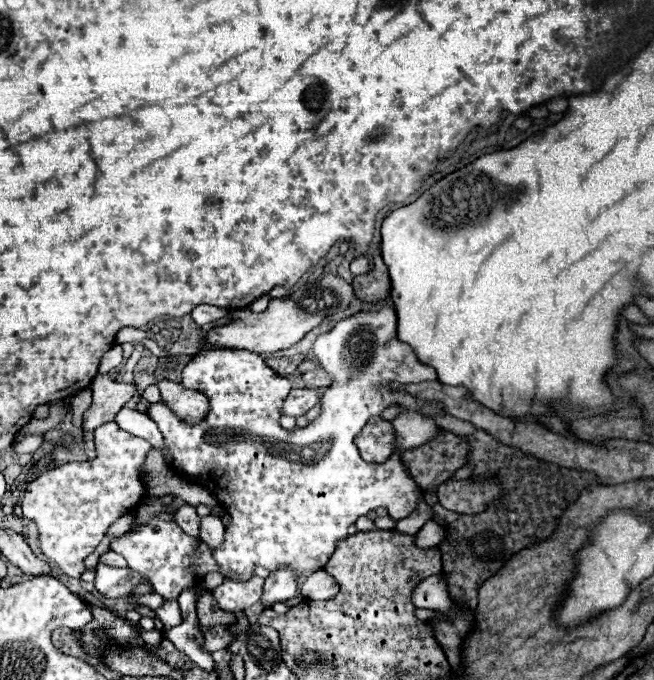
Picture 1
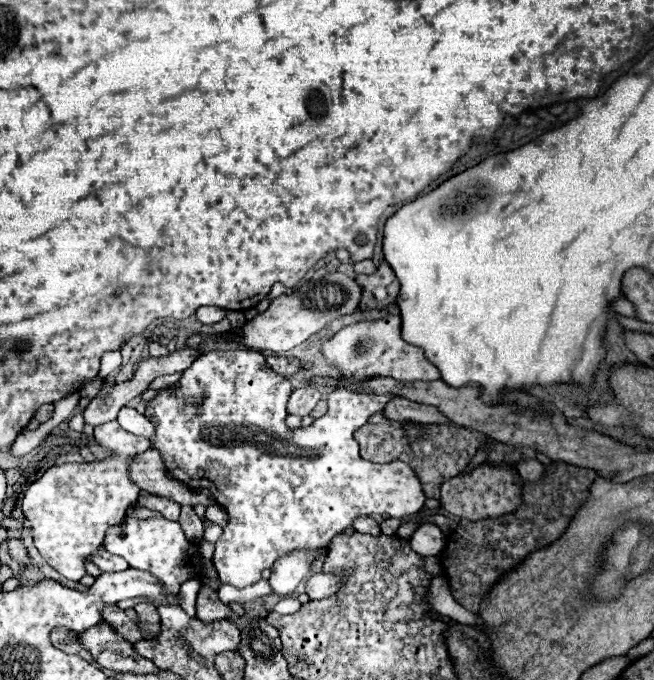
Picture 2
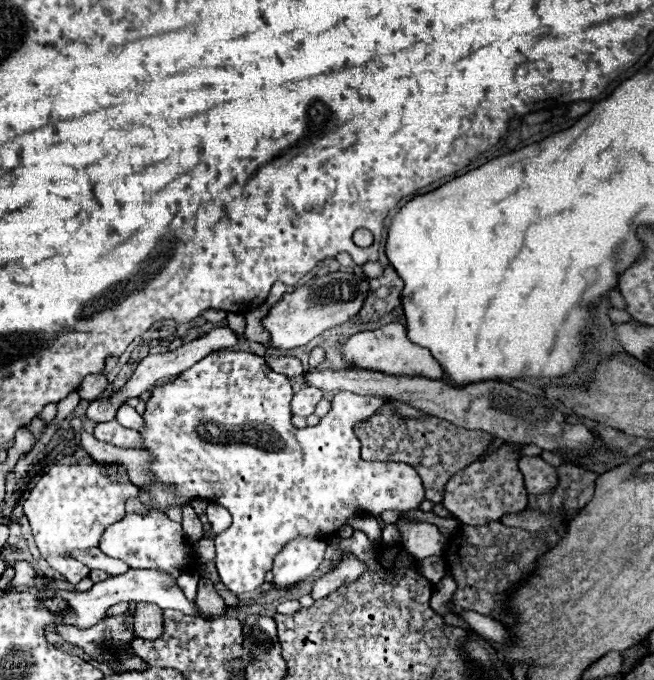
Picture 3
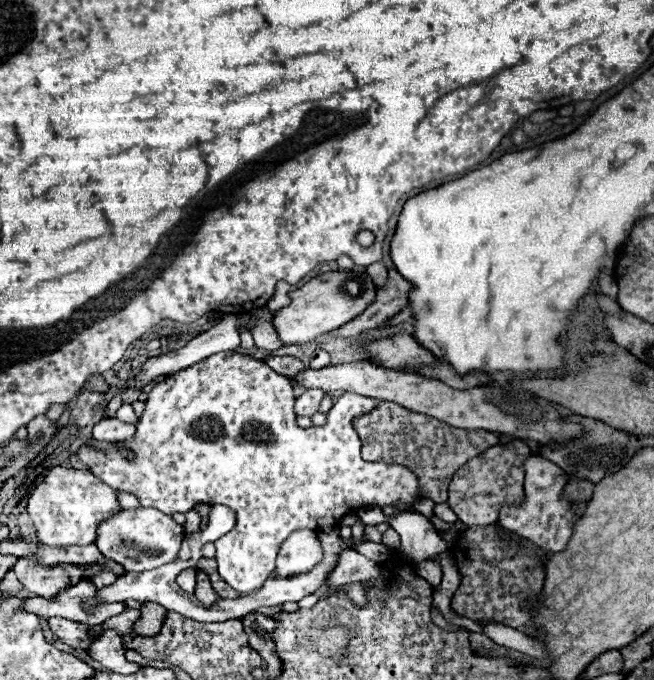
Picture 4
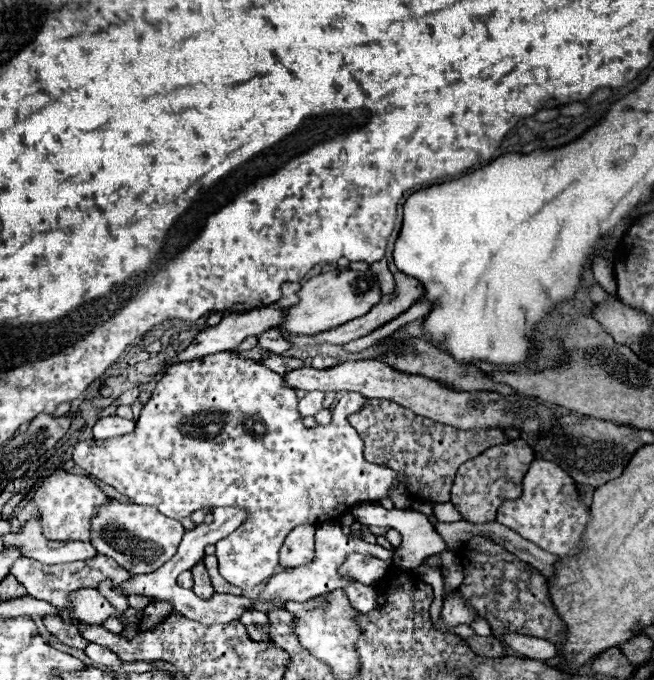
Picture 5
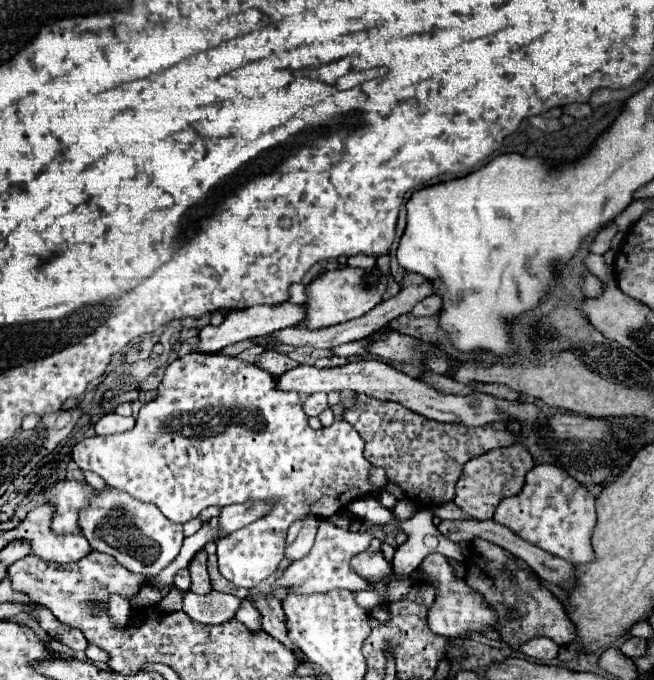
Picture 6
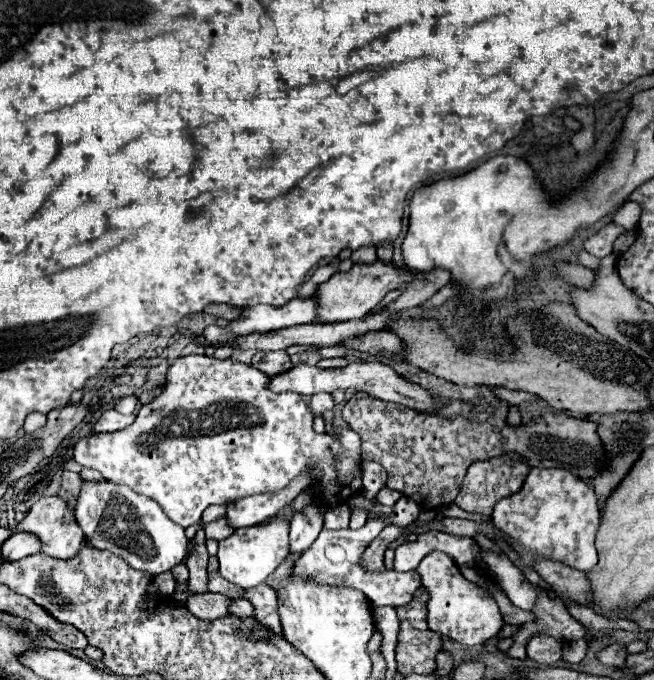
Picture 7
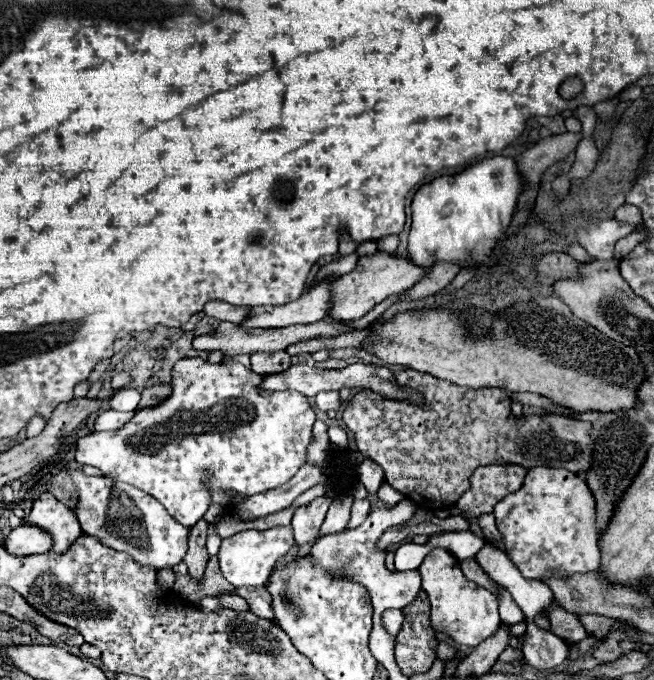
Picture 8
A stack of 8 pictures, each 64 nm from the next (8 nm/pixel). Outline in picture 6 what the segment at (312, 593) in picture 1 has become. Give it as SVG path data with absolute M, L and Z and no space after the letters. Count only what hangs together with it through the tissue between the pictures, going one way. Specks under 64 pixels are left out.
M374 538L370 548L362 554L358 554L352 560L352 568L360 572L360 576L366 576L366 580L380 580L392 572L392 566L387 562L380 550L380 540Z

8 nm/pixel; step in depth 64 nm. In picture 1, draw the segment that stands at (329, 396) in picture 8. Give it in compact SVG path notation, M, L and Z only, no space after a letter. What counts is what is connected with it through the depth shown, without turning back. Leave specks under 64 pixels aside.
M296 388L288 394L288 398L284 400L284 406L282 406L282 414L286 416L304 416L312 406L316 406L320 402L320 396L316 390L310 390L310 388Z

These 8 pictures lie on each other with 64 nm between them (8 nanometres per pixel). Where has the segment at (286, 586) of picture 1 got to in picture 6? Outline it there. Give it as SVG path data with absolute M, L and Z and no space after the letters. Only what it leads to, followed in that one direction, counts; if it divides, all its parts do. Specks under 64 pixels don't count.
M308 516L304 520L296 520L288 530L286 554L284 556L290 558L292 562L304 558L308 554L308 550L312 548L312 544L314 544L314 538L316 538L320 522L322 522L322 518L316 518L316 516Z

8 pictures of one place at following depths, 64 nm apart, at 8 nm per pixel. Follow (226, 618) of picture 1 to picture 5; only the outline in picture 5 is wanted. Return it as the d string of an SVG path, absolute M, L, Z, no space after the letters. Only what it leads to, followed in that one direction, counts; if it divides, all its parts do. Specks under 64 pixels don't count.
M200 560L196 566L192 566L192 576L194 576L194 592L200 596L200 598L210 598L212 594L214 594L214 588L212 588L212 584L210 584L210 576L208 576L208 572L206 572L206 568L204 568L204 562Z

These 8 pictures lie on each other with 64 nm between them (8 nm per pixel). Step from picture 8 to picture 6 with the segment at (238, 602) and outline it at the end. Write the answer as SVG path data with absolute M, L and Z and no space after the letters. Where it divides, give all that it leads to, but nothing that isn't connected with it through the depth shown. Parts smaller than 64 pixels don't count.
M242 600L238 612L236 612L236 620L244 622L250 630L258 630L262 624L260 624L260 614L256 612L254 604L248 602L248 600Z

